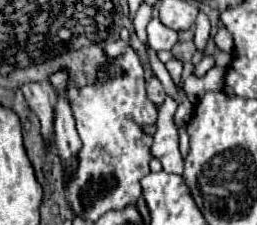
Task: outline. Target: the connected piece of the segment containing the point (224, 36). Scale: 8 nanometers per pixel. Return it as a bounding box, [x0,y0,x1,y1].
[214,27,234,53]

